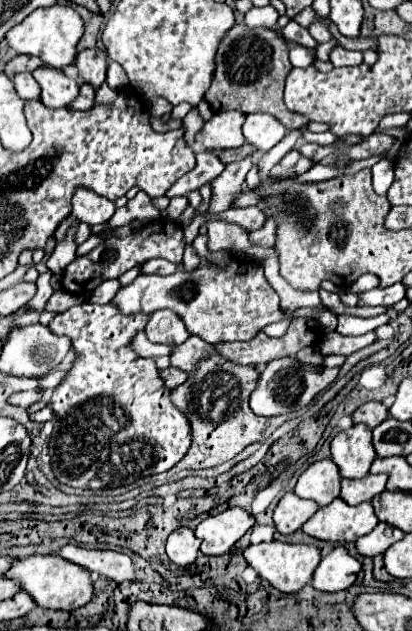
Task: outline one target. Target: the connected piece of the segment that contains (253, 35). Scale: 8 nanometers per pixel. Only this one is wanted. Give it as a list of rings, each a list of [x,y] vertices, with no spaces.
[[[234,25],[220,43],[216,55],[216,71],[212,77],[212,85],[206,91],[206,101],[212,105],[214,111],[264,111],[274,115],[286,129],[304,127],[308,119],[298,113],[290,113],[282,101],[284,77],[292,67],[288,61],[288,51],[290,49],[286,41],[274,29],[248,29],[246,25]]]

